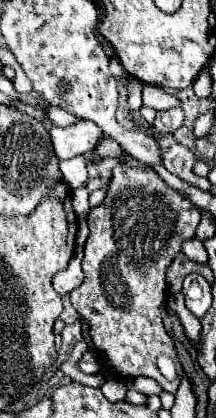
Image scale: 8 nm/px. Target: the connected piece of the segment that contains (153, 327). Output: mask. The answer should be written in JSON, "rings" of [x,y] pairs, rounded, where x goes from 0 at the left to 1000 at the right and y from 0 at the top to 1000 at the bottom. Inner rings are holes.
{"rings":[[[528,397],[481,483],[407,512],[417,565],[389,584],[389,675],[324,699],[324,722],[407,770],[444,833],[481,842],[481,866],[528,876],[565,904],[713,904],[787,943],[815,943],[852,890],[806,813],[759,789],[741,732],[778,713],[769,646],[843,603],[843,579],[898,569],[917,531],[926,502],[889,478],[759,440],[694,397]],[[741,847],[806,861],[824,909],[787,914],[741,895],[722,876]]]}

